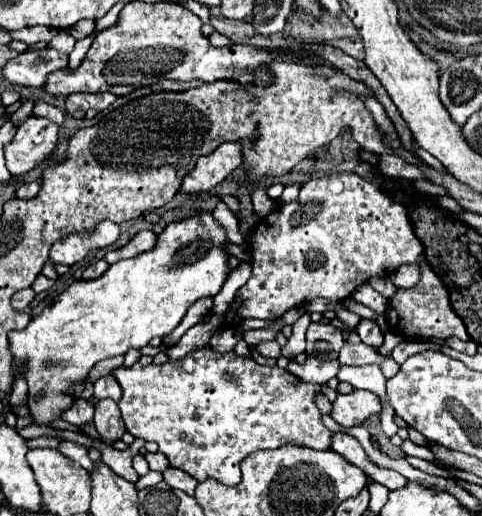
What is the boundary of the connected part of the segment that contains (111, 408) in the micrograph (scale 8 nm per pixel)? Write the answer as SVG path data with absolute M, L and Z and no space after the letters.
M109 399L97 401L93 423L103 445L113 445L115 441L119 441L127 433L125 423L121 421L119 405Z

